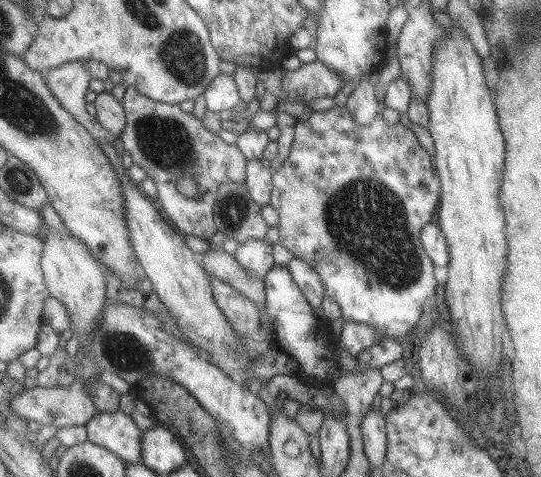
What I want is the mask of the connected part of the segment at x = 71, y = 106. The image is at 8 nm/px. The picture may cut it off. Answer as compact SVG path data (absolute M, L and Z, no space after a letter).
M80 61L67 62L58 68L50 70L49 75L45 76L48 88L54 93L54 96L60 101L64 108L71 112L76 120L83 124L92 136L101 144L105 140L114 142L116 136L111 130L108 130L96 116L92 116L86 108L86 94L90 90L92 82L89 70L85 64Z

